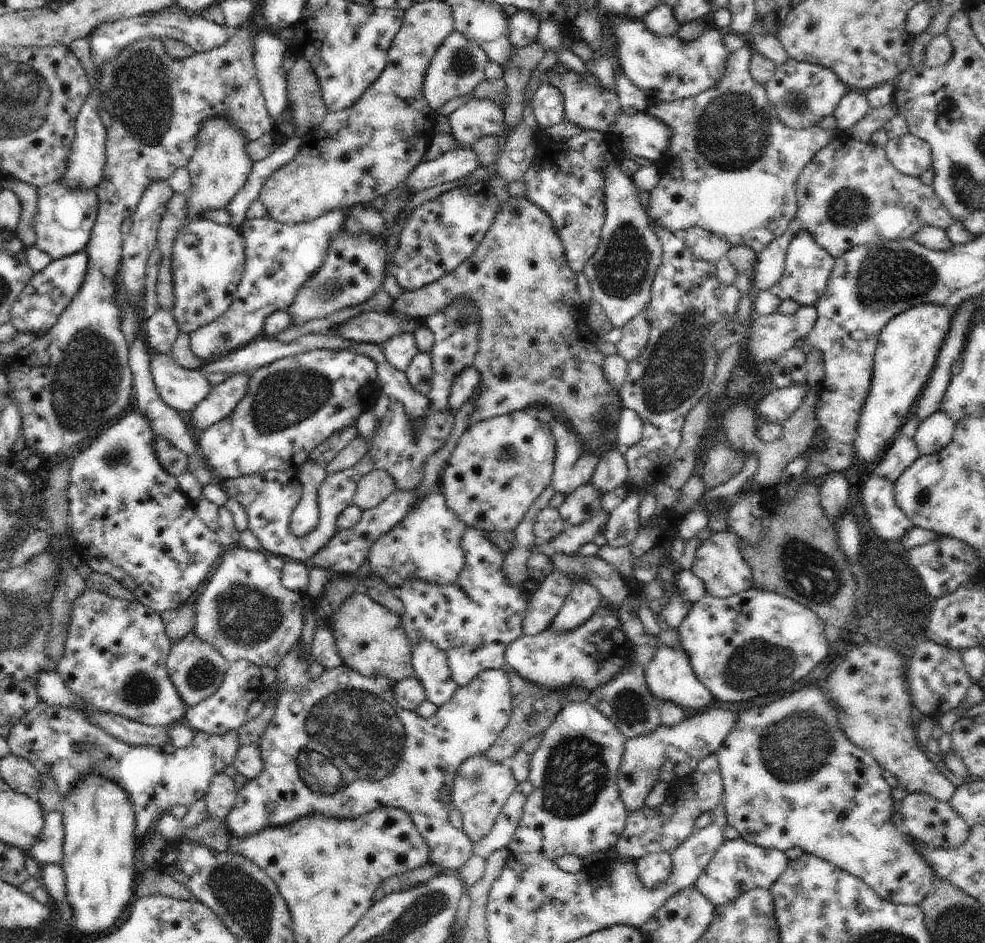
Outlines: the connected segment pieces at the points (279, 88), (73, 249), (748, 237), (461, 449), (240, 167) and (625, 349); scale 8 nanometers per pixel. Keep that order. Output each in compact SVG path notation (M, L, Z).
M266 29L253 36L253 61L257 79L266 101L268 114L275 119L290 106L287 99L287 82L284 56L289 47Z
M60 181L37 188L37 213L35 214L35 244L53 260L67 257L86 248L98 212L97 190L75 191Z
M742 46L738 50L729 54L727 65L725 66L724 76L717 82L716 87L712 87L710 90L697 94L693 97L685 99L676 99L669 103L663 103L662 101L653 101L652 104L645 110L649 115L663 120L668 126L672 127L673 135L671 145L666 152L666 155L671 159L668 160L668 166L664 170L659 183L656 185L653 191L649 192L649 201L647 204L647 215L649 222L656 227L662 227L672 231L675 234L681 234L692 227L700 227L708 232L713 232L726 242L729 242L731 246L749 246L752 250L755 250L759 255L773 240L776 240L779 236L785 233L785 230L789 227L792 219L795 217L798 205L795 195L796 181L800 172L810 159L821 149L824 148L829 142L836 139L838 132L836 129L822 128L820 125L814 125L805 129L791 129L787 127L773 112L771 102L768 100L766 89L763 84L756 82L754 77L748 70L748 65L752 56L752 51L748 46Z
M526 410L470 425L440 472L438 488L443 491L449 508L469 527L487 533L514 530L542 490L551 484L556 445L556 439L544 423Z
M208 119L197 134L197 147L188 161L191 172L191 187L185 192L186 224L205 218L206 212L225 209L236 193L246 184L248 175L254 172L245 146L247 139L229 119Z
M644 312L637 314L628 324L623 326L623 337L615 344L617 353L631 361L646 348L651 331Z

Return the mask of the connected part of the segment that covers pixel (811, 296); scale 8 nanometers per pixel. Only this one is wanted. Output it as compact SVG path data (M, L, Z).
M801 230L787 247L785 269L781 279L772 288L756 293L754 296L756 317L776 313L778 306L786 299L795 300L801 306L815 306L828 288L835 258L827 250L818 246L815 238L805 230Z

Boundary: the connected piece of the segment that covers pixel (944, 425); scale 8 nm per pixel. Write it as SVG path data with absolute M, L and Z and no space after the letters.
M942 410L923 420L913 437L920 451L920 457L936 454L948 446L948 443L952 442L956 423Z

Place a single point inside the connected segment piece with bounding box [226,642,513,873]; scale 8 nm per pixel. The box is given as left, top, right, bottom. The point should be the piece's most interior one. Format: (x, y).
(341, 724)

